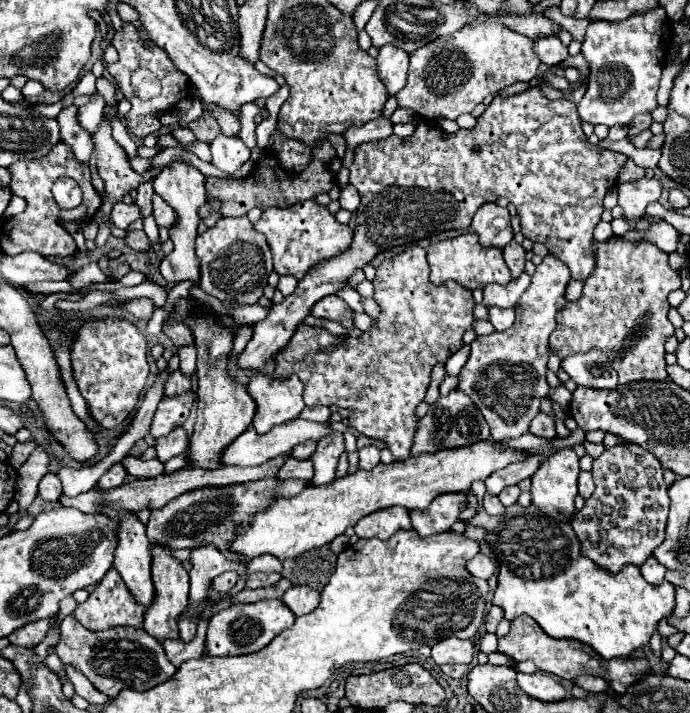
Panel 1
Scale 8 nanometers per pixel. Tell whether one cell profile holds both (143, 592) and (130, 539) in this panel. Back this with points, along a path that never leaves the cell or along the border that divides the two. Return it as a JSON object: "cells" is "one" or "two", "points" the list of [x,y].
{"cells":"one","points":[[135,564]]}

